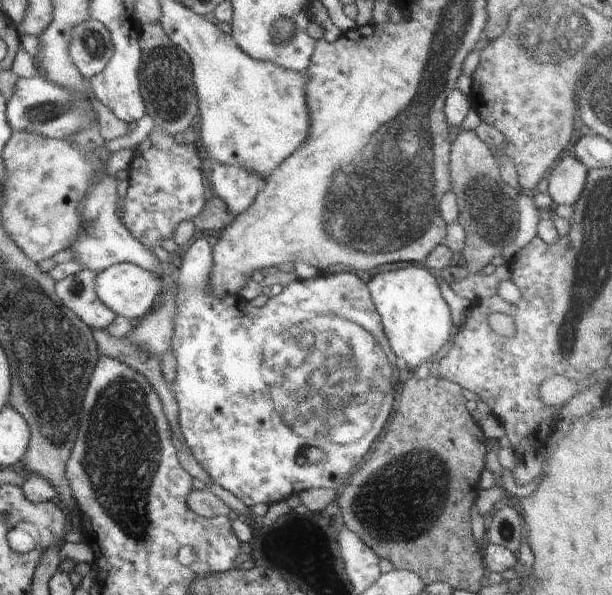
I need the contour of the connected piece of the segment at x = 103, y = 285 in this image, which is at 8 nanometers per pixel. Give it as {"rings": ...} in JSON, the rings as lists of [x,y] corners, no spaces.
{"rings":[[[121,262],[113,264],[102,272],[96,273],[94,290],[97,297],[117,316],[134,320],[141,319],[145,314],[153,311],[160,293],[166,287],[166,281],[161,276],[153,277],[153,273],[141,266]]]}

